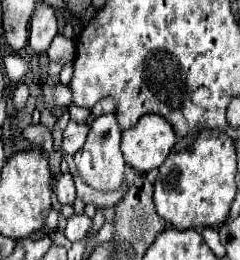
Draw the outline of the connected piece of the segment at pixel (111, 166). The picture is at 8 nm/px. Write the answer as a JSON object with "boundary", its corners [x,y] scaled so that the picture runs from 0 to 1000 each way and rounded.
{"boundary":[[[475,435],[425,442],[425,450],[392,458],[392,473],[375,481],[375,519],[358,527],[350,565],[308,596],[317,665],[342,681],[342,696],[358,712],[375,712],[400,735],[450,742],[450,735],[475,735],[508,712],[525,627],[517,627],[517,604],[508,604],[508,581],[500,581],[500,519],[508,519],[508,504],[483,473]]]}

